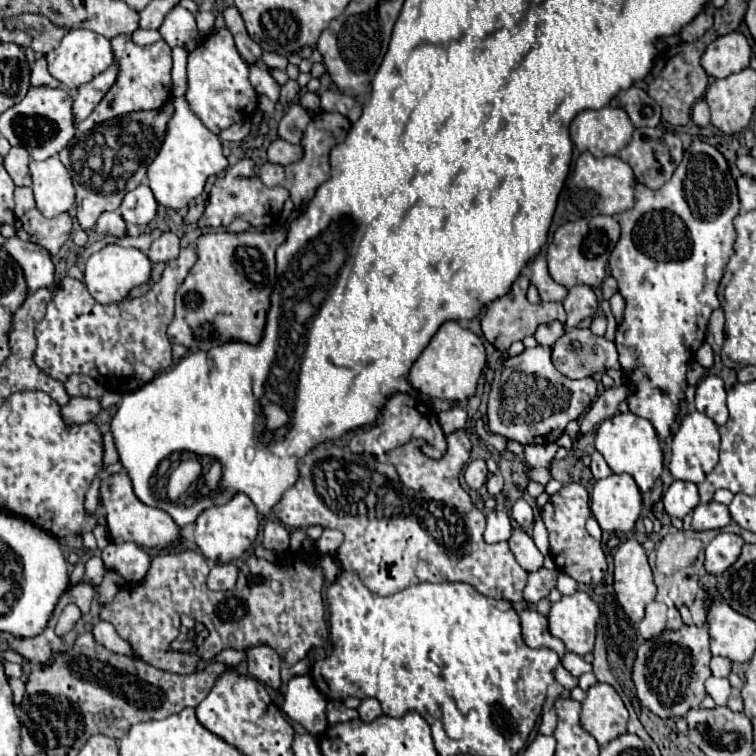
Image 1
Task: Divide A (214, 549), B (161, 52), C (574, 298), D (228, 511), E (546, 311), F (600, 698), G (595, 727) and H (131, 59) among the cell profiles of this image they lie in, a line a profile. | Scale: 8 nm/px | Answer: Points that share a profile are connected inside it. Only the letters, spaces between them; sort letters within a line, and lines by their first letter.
A D
B H
C
E
F G

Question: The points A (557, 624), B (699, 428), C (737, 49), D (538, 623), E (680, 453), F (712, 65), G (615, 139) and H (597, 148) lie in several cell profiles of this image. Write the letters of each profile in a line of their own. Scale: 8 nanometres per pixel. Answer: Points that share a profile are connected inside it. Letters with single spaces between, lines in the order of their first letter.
A
B E
C F
D
G H

